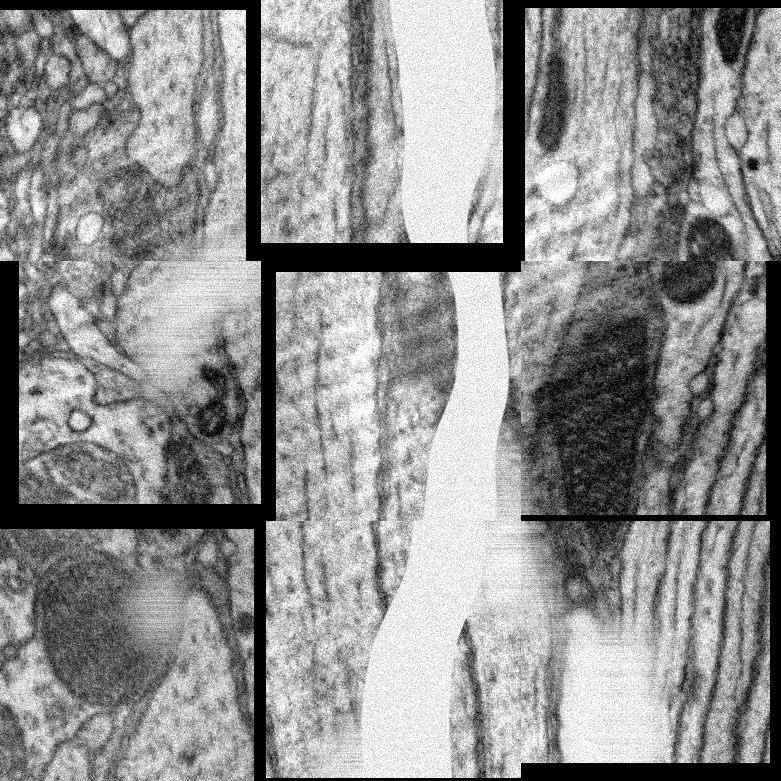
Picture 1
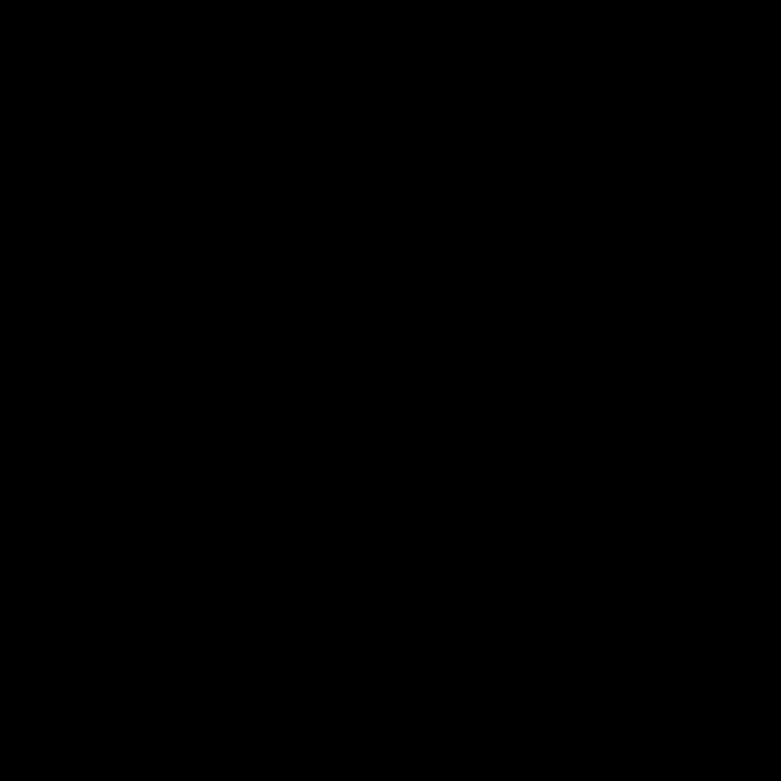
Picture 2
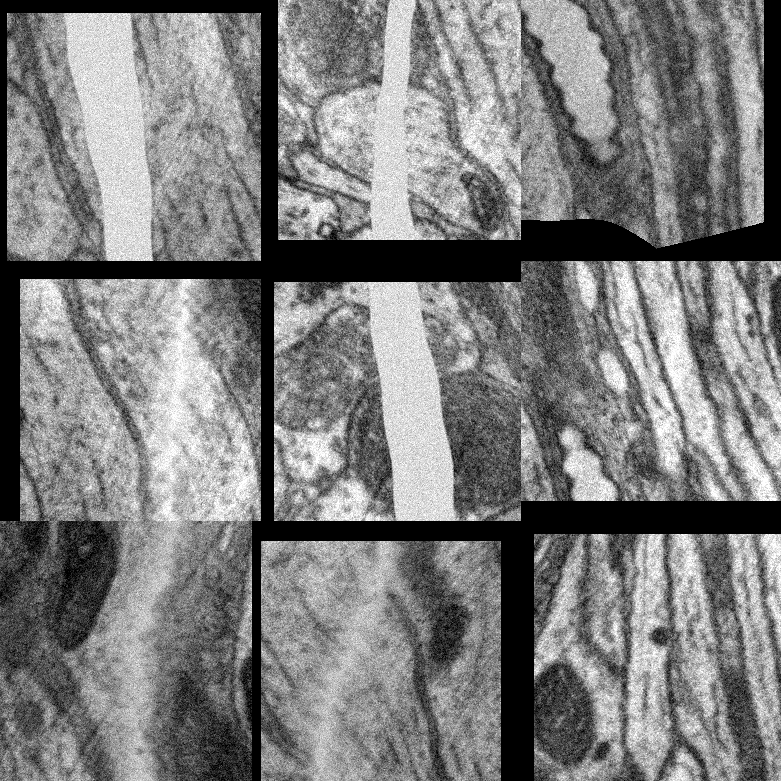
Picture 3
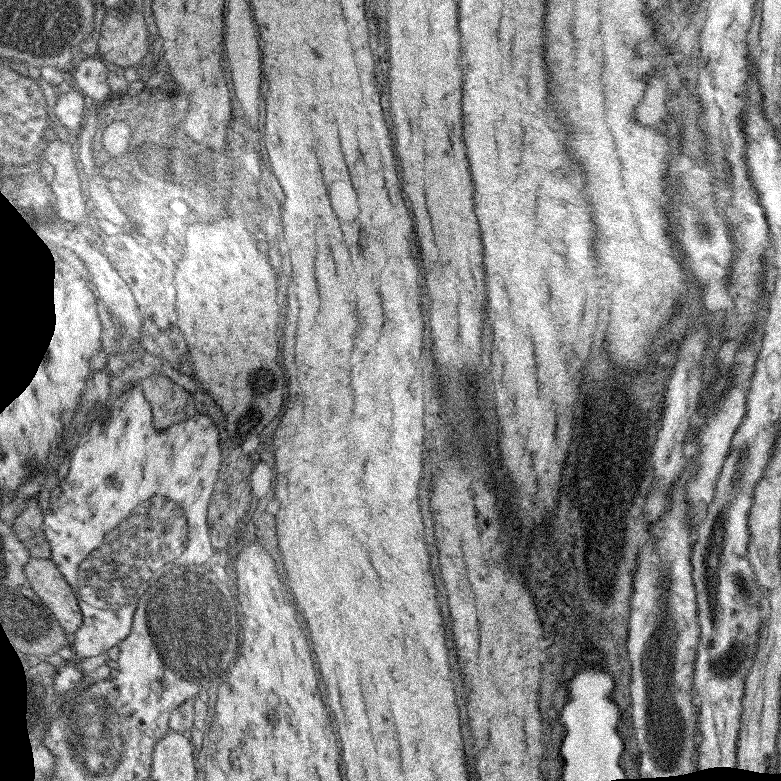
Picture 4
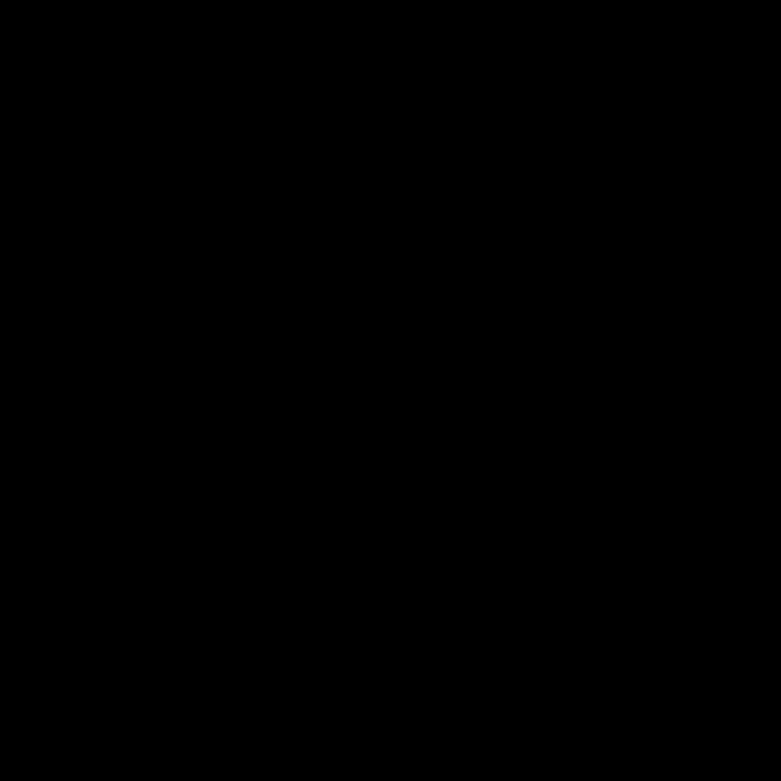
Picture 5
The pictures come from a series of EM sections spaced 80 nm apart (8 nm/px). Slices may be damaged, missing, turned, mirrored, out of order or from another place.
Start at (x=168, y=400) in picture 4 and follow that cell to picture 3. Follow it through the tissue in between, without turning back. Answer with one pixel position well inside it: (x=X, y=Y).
(x=355, y=214)

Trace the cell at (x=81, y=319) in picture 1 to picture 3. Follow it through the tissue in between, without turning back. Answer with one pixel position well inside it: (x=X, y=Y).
(x=314, y=171)

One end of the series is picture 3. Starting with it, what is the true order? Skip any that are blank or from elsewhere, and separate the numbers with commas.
3, 1, 4

